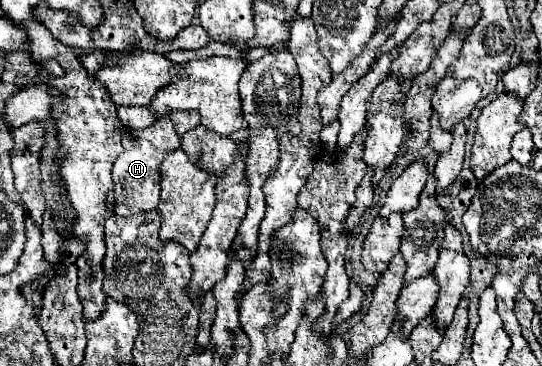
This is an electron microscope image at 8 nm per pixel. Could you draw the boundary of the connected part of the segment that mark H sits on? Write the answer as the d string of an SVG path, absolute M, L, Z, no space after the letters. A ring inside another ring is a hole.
M158 118L152 126L139 130L126 130L123 135L123 152L116 158L112 168L112 180L114 180L114 214L118 216L132 216L142 214L148 210L154 210L158 206L158 194L160 194L160 170L162 158L170 152L180 148L180 136L174 130L174 124L170 118Z

